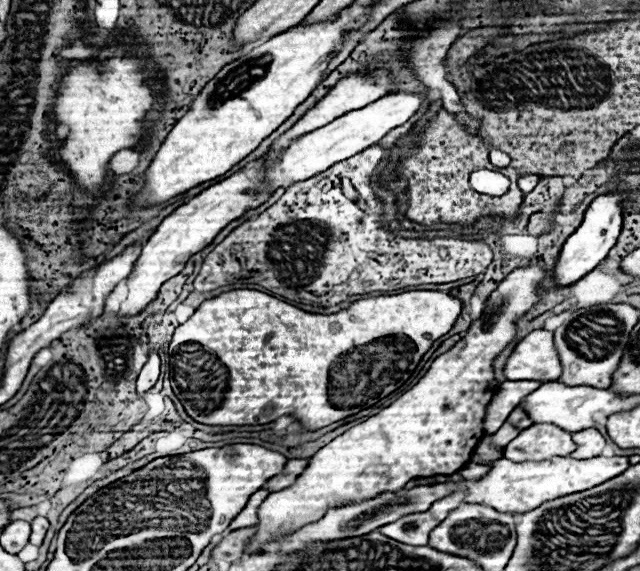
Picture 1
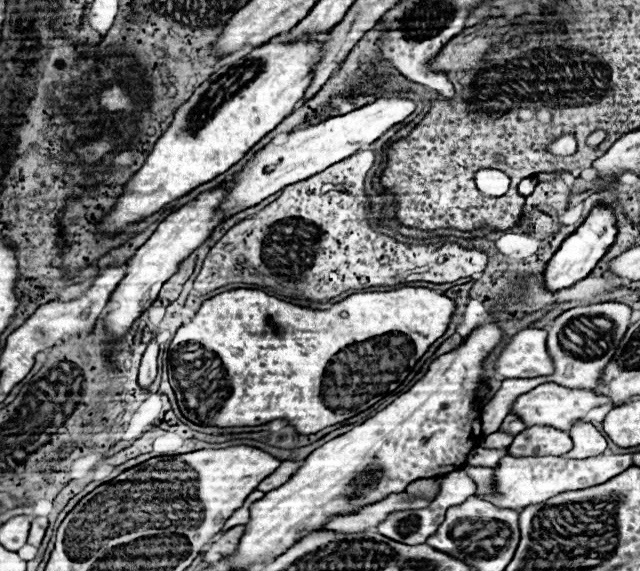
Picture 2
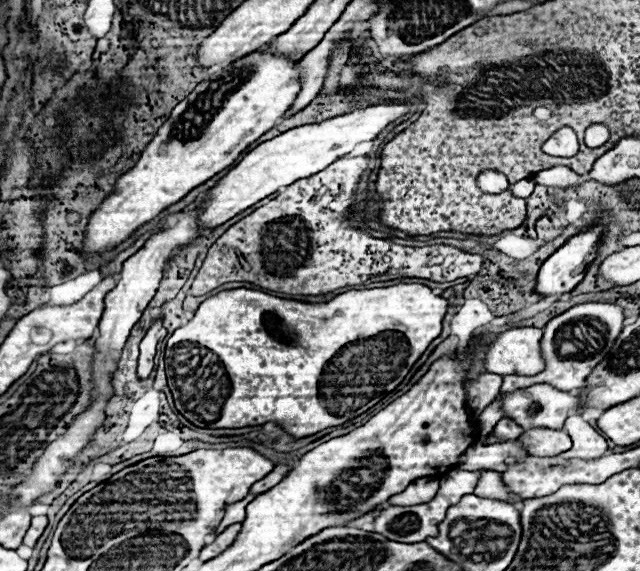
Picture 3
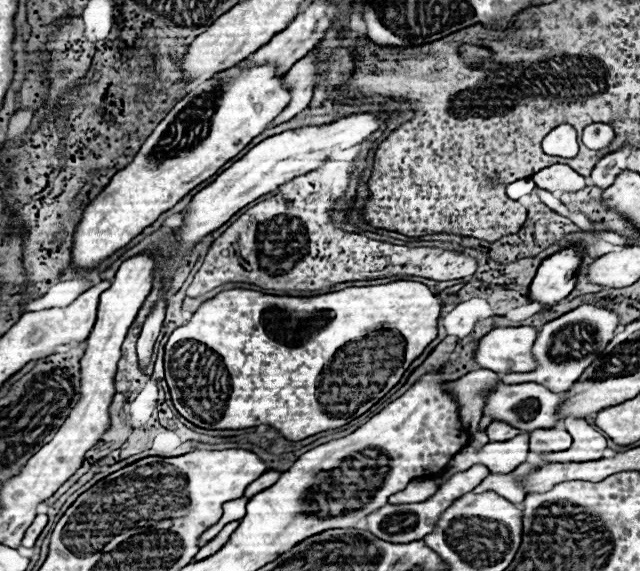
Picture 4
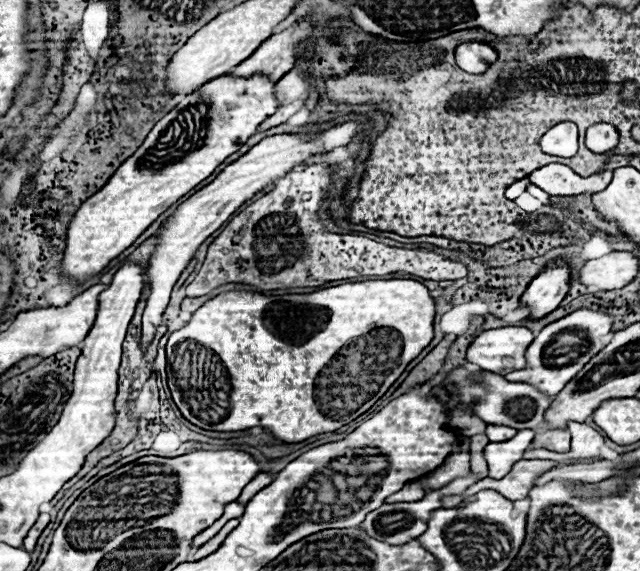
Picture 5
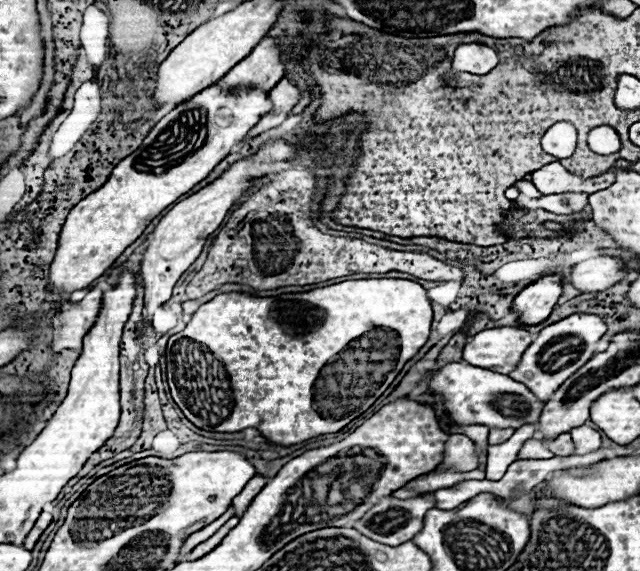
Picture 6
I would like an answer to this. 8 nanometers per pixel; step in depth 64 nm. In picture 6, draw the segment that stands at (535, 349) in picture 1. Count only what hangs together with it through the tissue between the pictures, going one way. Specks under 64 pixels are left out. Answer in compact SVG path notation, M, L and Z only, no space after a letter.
M488 328L468 338L468 344L464 346L464 360L478 368L510 374L530 344L532 334L524 328Z

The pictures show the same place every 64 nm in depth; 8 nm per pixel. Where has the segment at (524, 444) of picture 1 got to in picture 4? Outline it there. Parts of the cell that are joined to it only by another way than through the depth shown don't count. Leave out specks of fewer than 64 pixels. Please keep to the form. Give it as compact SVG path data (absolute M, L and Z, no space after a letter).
M558 426L558 428L540 428L530 432L530 452L536 454L552 454L552 452L562 452L568 450L572 444L570 434Z

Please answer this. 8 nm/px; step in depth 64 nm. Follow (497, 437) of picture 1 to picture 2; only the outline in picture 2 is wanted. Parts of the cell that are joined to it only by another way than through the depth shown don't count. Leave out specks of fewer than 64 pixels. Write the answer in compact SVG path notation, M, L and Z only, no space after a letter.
M498 430L496 434L488 434L484 436L484 440L480 442L482 448L506 448L512 442L512 434L506 434L502 430Z

